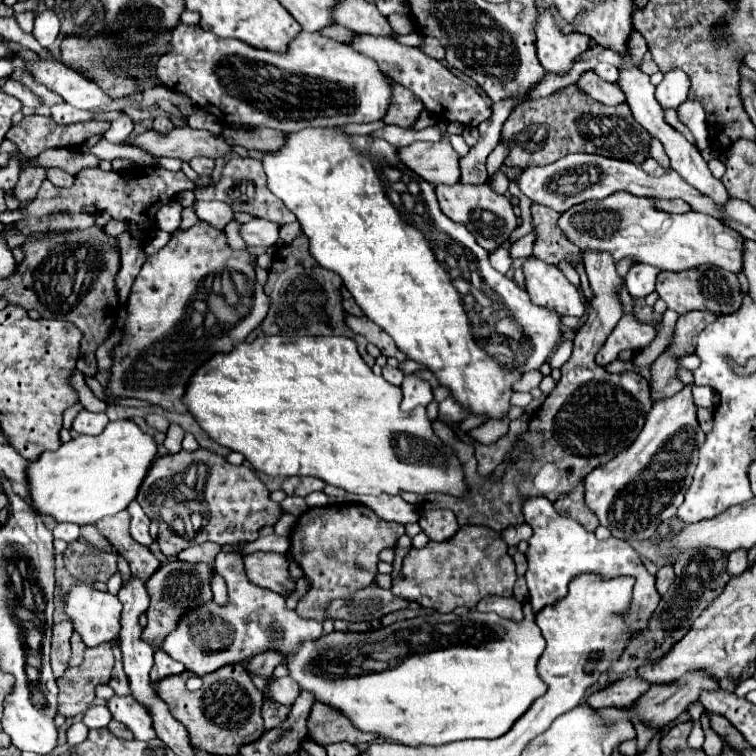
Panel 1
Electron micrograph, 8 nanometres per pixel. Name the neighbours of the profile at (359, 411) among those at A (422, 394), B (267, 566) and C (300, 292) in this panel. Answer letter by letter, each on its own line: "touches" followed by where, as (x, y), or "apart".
A: touches (401, 402)
B: apart
C: touches (332, 335)

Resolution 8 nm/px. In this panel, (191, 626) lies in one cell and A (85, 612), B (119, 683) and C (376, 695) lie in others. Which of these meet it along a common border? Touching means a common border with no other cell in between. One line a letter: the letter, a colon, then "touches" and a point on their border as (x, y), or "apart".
A: apart
B: apart
C: touches (299, 646)

